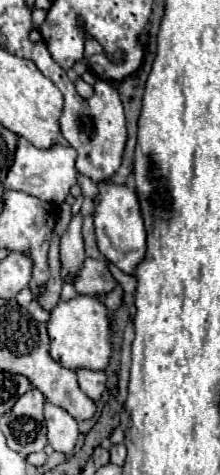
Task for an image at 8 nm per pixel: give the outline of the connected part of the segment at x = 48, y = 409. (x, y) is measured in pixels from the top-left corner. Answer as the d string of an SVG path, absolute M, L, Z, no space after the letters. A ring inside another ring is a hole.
M46 401L44 415L48 425L48 443L52 449L62 453L72 453L78 439L78 421L62 407Z

